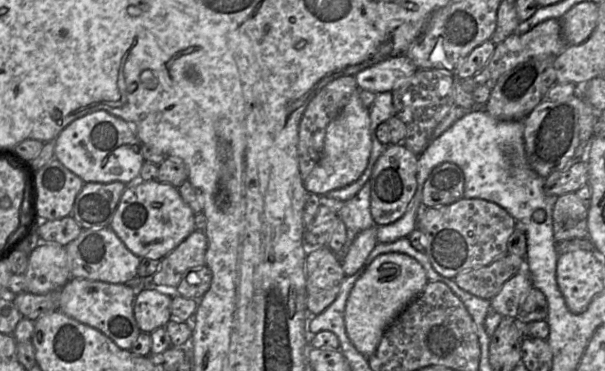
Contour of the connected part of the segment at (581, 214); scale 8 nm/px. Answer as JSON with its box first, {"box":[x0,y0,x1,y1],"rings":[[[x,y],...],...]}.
{"box":[552,192,588,243],"rings":[[[573,192],[557,198],[552,213],[553,235],[557,243],[588,237],[588,207]]]}

